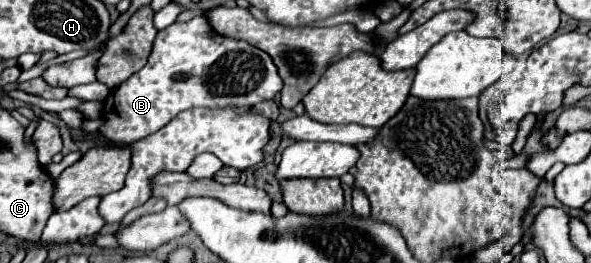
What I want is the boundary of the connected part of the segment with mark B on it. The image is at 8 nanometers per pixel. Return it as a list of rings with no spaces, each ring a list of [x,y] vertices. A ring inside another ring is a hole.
[[[197,16],[185,24],[171,24],[165,30],[157,32],[155,46],[147,64],[139,72],[135,72],[129,80],[125,80],[119,88],[111,90],[109,98],[105,100],[103,116],[107,122],[103,128],[99,128],[99,132],[111,142],[129,144],[143,136],[149,136],[151,132],[157,132],[183,110],[227,108],[227,106],[249,108],[259,102],[273,100],[277,92],[281,92],[281,78],[267,52],[255,48],[245,40],[217,34],[205,16]]]

